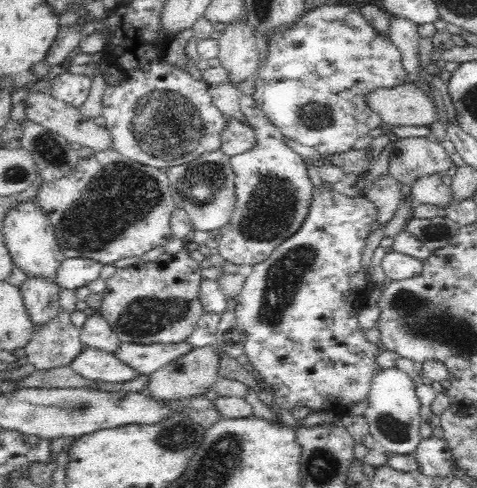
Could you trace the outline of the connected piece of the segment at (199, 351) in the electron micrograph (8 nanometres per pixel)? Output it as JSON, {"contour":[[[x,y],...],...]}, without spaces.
{"contour":[[[213,345],[193,347],[188,354],[176,358],[160,367],[156,372],[149,374],[149,383],[146,388],[148,394],[158,401],[181,401],[202,396],[211,390],[211,386],[219,377],[218,350]]]}

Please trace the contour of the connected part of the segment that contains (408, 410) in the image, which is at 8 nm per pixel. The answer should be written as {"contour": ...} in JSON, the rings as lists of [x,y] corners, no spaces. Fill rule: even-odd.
{"contour":[[[398,367],[382,368],[382,372],[372,378],[367,399],[369,404],[364,416],[370,426],[370,433],[384,451],[396,455],[411,455],[423,440],[420,436],[423,421],[420,417],[420,399],[416,395],[417,385],[410,374]]]}

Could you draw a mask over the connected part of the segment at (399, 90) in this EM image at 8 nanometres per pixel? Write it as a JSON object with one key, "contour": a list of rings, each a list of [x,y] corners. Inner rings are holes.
{"contour":[[[405,82],[394,88],[378,88],[366,96],[366,105],[374,109],[390,126],[429,126],[436,120],[436,105],[428,91],[416,83]]]}

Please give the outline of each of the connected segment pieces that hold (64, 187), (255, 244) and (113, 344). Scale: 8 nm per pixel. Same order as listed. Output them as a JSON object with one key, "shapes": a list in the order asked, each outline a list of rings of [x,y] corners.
{"shapes":[[[[113,146],[80,158],[70,176],[54,182],[42,181],[38,194],[31,200],[38,203],[48,216],[65,258],[90,258],[100,264],[114,264],[122,258],[140,257],[152,248],[165,246],[173,235],[171,216],[178,208],[171,195],[169,178],[163,169],[132,162]]],[[[241,94],[239,101],[245,122],[253,128],[255,143],[246,152],[229,158],[231,169],[235,174],[235,206],[230,220],[219,228],[220,235],[217,237],[219,245],[215,251],[232,264],[254,266],[266,260],[278,245],[288,240],[294,232],[298,232],[298,228],[308,216],[310,204],[313,201],[312,192],[316,187],[310,180],[308,167],[302,156],[284,143],[285,136],[282,131],[278,130],[278,127],[274,126],[264,112],[256,106],[252,95]]],[[[94,312],[86,318],[79,337],[84,347],[104,350],[110,354],[115,354],[121,342],[118,335],[99,312]]]]}

